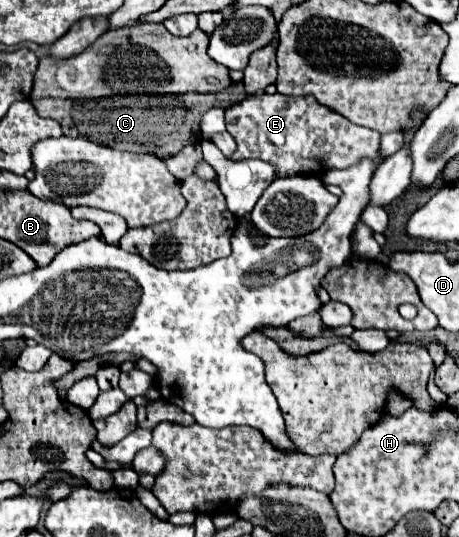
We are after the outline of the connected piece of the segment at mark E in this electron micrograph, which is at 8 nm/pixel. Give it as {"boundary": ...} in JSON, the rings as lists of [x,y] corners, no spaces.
{"boundary":[[[247,96],[243,102],[225,110],[225,122],[227,132],[237,142],[237,150],[229,156],[229,160],[259,158],[273,162],[277,166],[277,176],[323,174],[329,168],[349,168],[363,156],[379,160],[379,132],[349,122],[309,96]]]}

